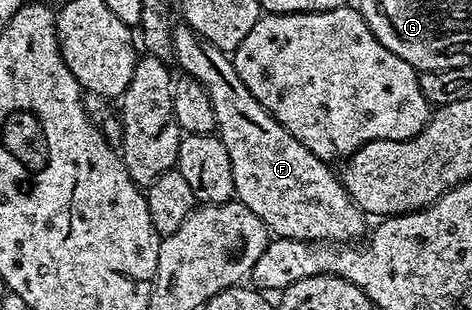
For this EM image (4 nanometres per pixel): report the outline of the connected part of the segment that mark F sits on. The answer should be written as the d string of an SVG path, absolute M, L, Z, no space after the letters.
M180 22L172 30L172 56L180 63L180 72L192 76L203 84L214 110L216 132L230 154L230 170L234 178L234 196L246 205L268 228L273 237L310 240L313 242L356 242L365 235L365 213L352 201L337 173L331 172L329 165L313 152L306 150L298 138L291 136L250 94L246 82L238 78L238 70L232 64L232 56L218 46L206 42L187 24Z

